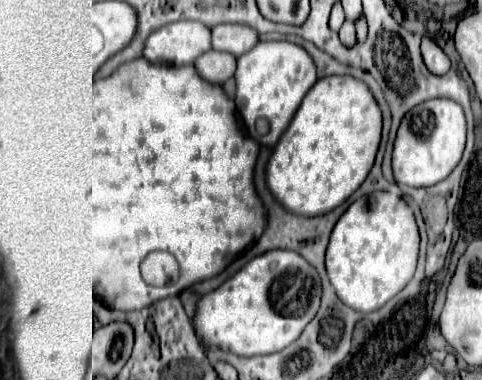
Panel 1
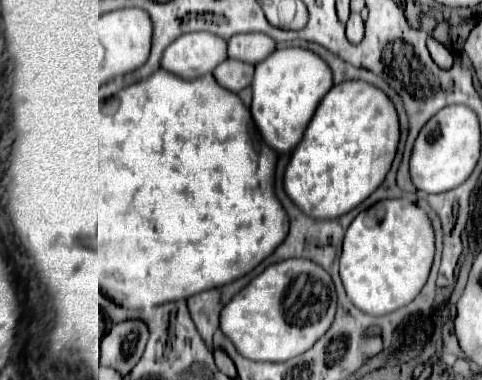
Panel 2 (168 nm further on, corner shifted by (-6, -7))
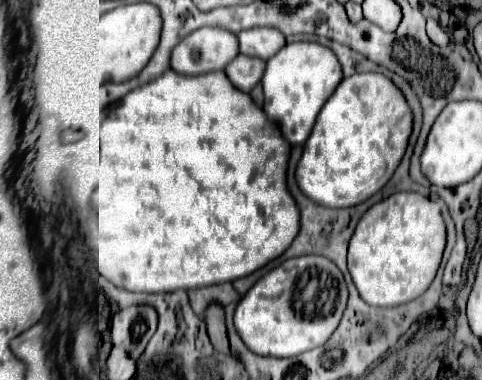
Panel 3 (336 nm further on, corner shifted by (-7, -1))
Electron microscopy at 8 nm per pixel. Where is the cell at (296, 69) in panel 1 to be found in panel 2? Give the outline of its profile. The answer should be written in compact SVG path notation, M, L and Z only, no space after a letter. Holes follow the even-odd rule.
M275 49L267 59L257 63L251 81L251 115L263 141L279 153L291 153L301 141L319 101L331 87L331 69L319 55L307 49Z

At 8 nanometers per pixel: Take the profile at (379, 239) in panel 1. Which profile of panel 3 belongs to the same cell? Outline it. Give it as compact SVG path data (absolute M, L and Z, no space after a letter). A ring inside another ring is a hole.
M400 191L370 207L348 247L348 269L360 297L374 307L396 307L418 299L434 281L446 247L440 205L414 191Z

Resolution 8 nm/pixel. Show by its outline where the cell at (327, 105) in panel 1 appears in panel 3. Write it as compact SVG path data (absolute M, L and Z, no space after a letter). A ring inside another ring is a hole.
M356 73L346 77L322 107L312 135L304 145L302 159L296 167L296 181L304 195L324 207L354 207L378 193L400 165L412 133L412 109L402 91L382 73Z

